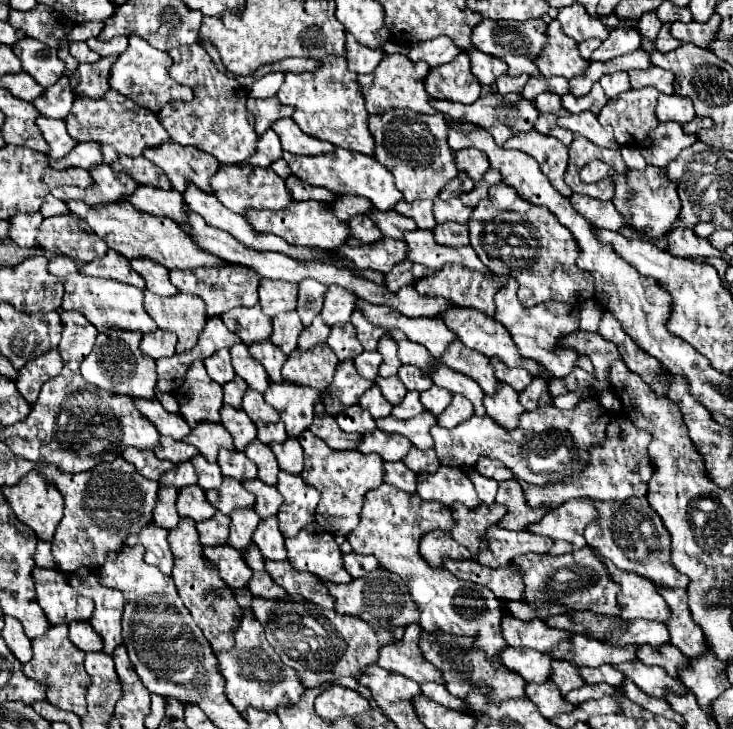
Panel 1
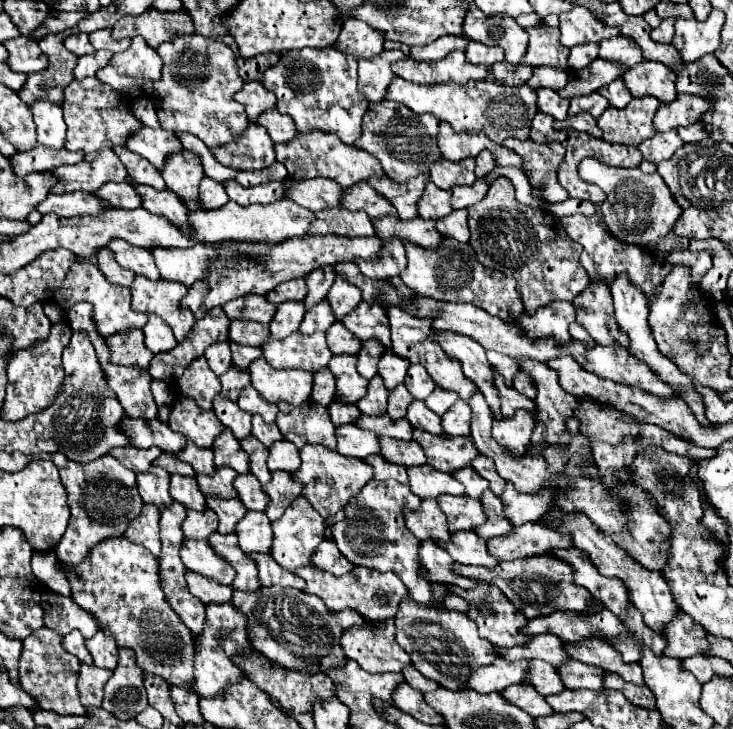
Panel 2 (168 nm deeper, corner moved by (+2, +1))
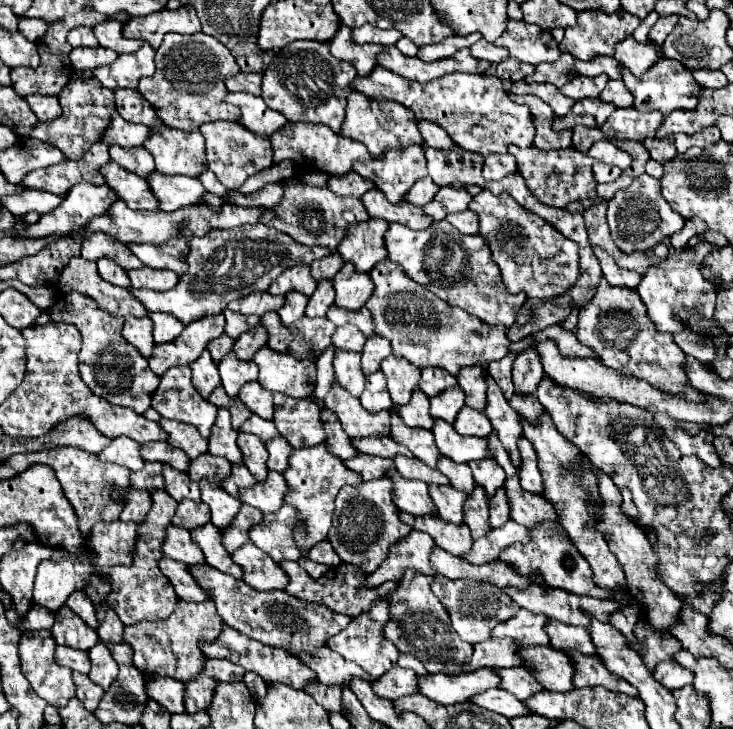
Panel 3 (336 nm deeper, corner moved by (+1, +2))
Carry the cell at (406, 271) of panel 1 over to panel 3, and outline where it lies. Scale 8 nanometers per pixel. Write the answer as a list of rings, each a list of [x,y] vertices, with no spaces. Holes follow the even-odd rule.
[[[366,220],[350,224],[344,240],[338,244],[338,252],[346,262],[352,262],[358,272],[370,272],[378,260],[386,258],[384,232],[388,228],[386,220]]]

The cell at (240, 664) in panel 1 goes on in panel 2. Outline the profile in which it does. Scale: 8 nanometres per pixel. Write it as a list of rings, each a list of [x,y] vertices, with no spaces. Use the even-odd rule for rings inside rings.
[[[233,603],[229,605],[207,605],[207,621],[205,633],[197,637],[197,657],[195,657],[195,685],[199,697],[221,697],[225,695],[227,683],[237,683],[245,679],[245,671],[239,669],[233,661],[235,655],[249,655],[253,653],[253,645],[247,633],[247,617],[241,609]]]

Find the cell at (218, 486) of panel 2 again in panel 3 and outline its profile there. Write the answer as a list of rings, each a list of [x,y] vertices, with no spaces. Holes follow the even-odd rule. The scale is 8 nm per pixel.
[[[202,454],[194,460],[190,460],[190,468],[188,468],[188,476],[194,482],[200,480],[210,480],[214,484],[220,484],[222,478],[226,478],[226,474],[230,472],[230,464],[222,458],[216,458],[212,454]]]

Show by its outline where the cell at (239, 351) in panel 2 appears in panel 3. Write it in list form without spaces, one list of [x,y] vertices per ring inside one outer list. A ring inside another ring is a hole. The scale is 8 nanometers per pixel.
[[[256,324],[250,332],[244,332],[236,344],[234,344],[234,352],[238,358],[242,360],[250,360],[254,358],[254,352],[258,352],[258,348],[262,348],[262,344],[266,344],[266,328],[264,324]]]

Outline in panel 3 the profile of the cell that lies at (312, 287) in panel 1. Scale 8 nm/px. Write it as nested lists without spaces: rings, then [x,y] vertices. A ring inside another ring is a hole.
[[[334,250],[330,256],[324,256],[320,260],[314,260],[310,264],[310,270],[312,270],[312,276],[316,280],[322,280],[322,278],[334,278],[334,274],[338,272],[338,268],[342,268],[344,260],[342,256]]]

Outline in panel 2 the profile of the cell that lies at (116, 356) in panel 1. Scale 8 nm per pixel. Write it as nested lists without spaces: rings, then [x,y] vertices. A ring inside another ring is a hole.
[[[129,329],[129,333],[117,333],[105,339],[111,355],[109,361],[121,367],[137,367],[141,371],[149,369],[149,361],[153,353],[145,349],[141,329]]]

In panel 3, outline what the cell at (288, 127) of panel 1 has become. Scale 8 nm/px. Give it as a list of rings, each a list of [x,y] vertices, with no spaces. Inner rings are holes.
[[[228,92],[224,102],[238,106],[240,108],[238,124],[260,136],[270,136],[278,128],[282,128],[282,124],[288,122],[280,112],[266,108],[260,96],[254,96],[250,92]]]

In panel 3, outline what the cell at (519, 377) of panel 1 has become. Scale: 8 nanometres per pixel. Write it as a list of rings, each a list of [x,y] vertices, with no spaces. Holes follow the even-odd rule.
[[[510,352],[510,354],[504,356],[502,360],[488,364],[488,374],[490,374],[490,378],[494,378],[494,382],[500,386],[502,394],[506,396],[506,400],[510,400],[510,396],[514,394],[512,372],[510,372],[514,358],[516,358],[516,352]]]

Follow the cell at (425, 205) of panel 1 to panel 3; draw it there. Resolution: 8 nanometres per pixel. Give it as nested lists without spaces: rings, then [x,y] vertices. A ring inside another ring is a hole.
[[[418,144],[386,150],[380,160],[372,158],[366,164],[356,164],[354,170],[364,178],[374,180],[376,188],[382,190],[392,204],[402,202],[414,182],[428,176],[424,148]]]

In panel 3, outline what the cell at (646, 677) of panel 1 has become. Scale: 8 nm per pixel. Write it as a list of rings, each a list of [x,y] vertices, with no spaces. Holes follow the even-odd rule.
[[[550,620],[546,624],[546,632],[550,636],[550,646],[564,650],[564,648],[576,648],[582,650],[584,654],[594,652],[594,644],[590,642],[590,632],[586,628],[578,626],[568,626],[558,620]]]

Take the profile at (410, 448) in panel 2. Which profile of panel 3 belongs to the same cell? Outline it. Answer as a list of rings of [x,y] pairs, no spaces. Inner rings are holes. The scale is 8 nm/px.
[[[366,436],[366,438],[350,438],[352,446],[358,452],[364,454],[372,454],[372,456],[380,456],[380,458],[392,458],[396,454],[404,454],[404,456],[412,456],[406,448],[402,448],[400,444],[396,444],[394,440],[390,440],[388,436]]]

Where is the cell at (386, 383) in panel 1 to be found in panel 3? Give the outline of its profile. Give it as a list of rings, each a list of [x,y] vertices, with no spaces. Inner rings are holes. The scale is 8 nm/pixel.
[[[414,392],[410,404],[402,406],[402,408],[396,408],[398,414],[402,416],[402,420],[408,424],[408,426],[418,426],[418,428],[424,428],[424,430],[432,430],[434,426],[434,420],[430,416],[430,402],[428,402],[428,396],[424,392]]]

